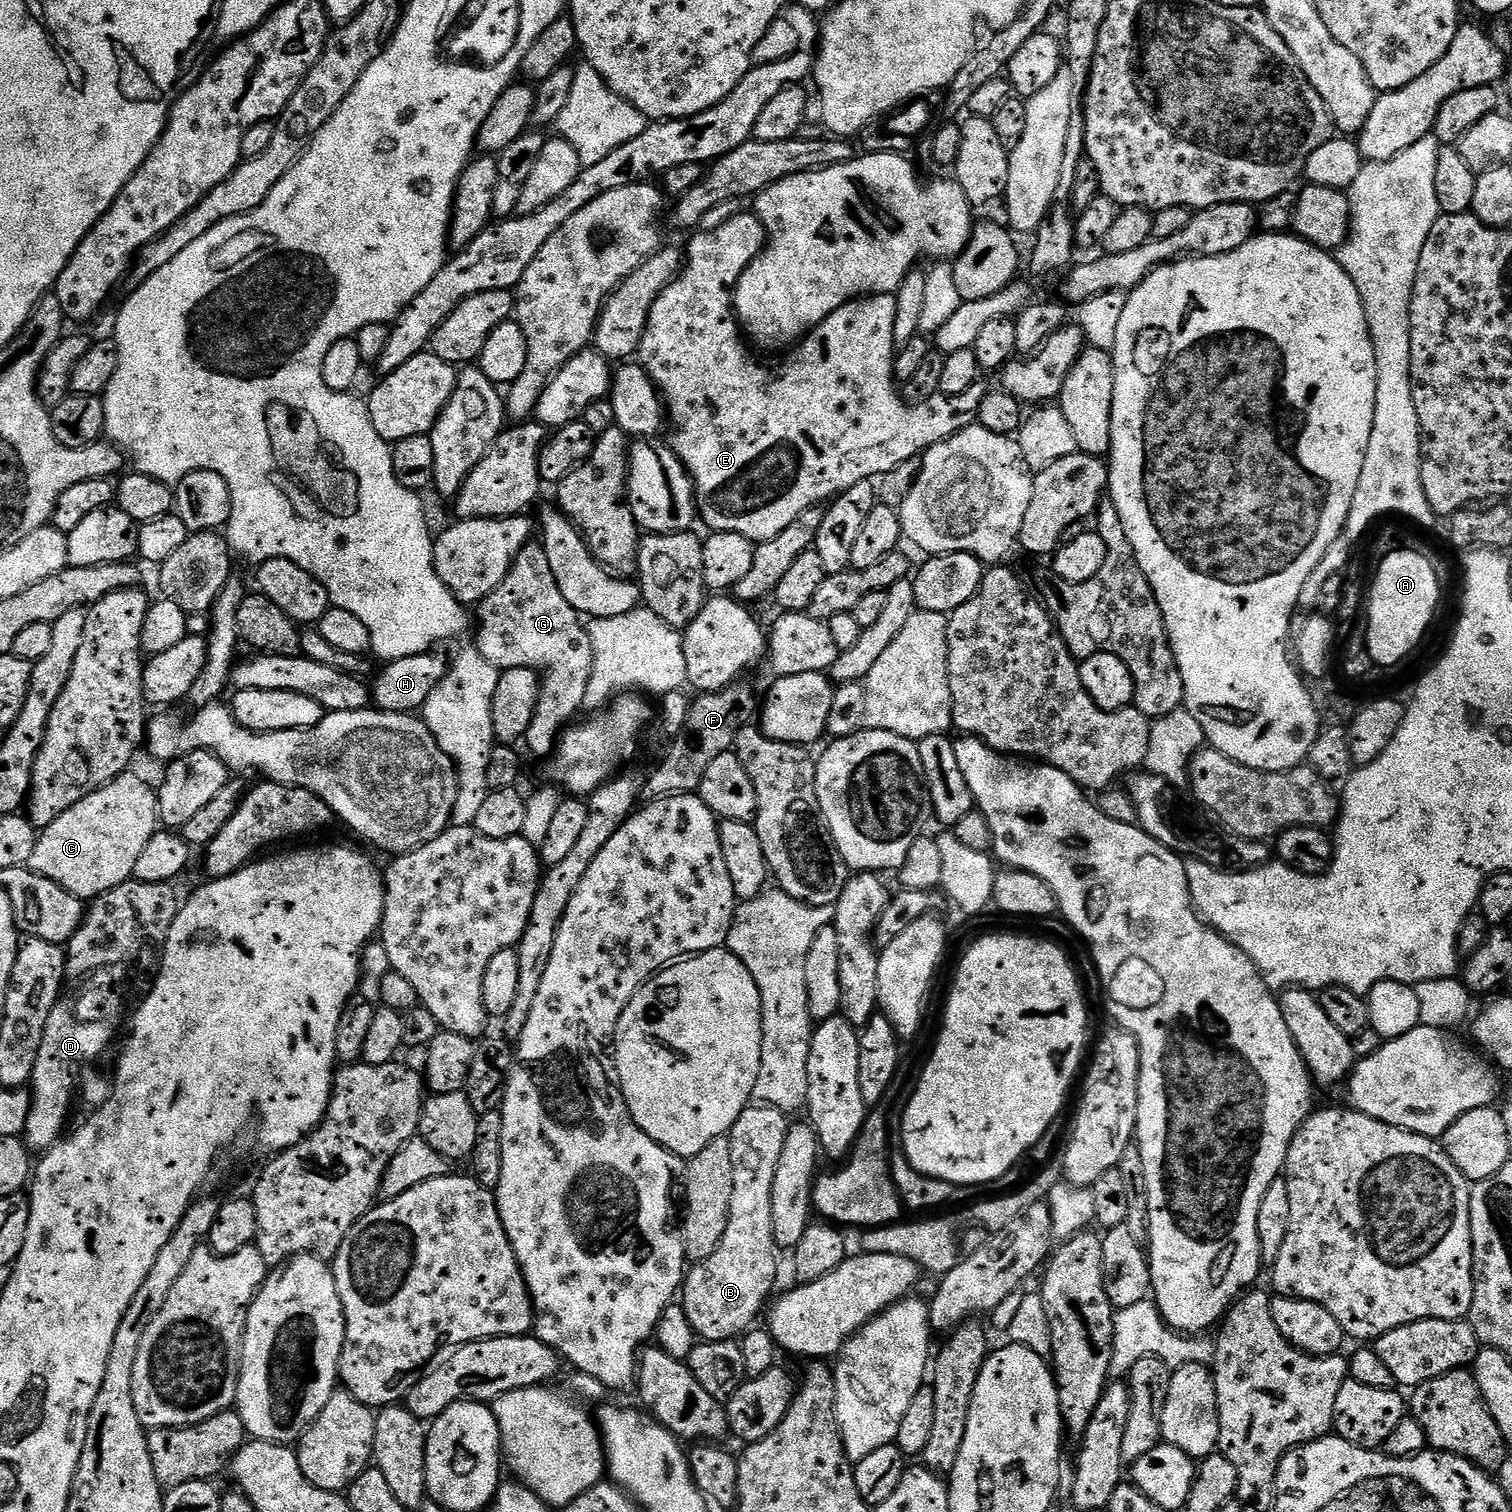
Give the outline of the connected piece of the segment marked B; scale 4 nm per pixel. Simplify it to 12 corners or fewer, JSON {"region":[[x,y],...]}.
{"region":[[749,1106],[728,1136],[734,1198],[682,1303],[701,1341],[736,1340],[776,1284],[774,1170],[789,1117]]}

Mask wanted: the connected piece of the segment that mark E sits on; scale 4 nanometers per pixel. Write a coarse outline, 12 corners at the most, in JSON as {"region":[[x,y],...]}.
{"region":[[751,211],[705,227],[638,362],[712,532],[763,542],[977,423],[905,404],[896,298],[777,364],[736,283]]}

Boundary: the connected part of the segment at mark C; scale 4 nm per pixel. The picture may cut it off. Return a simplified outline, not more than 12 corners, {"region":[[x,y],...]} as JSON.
{"region":[[135,771],[70,806],[27,867],[81,898],[133,879],[158,831]]}

